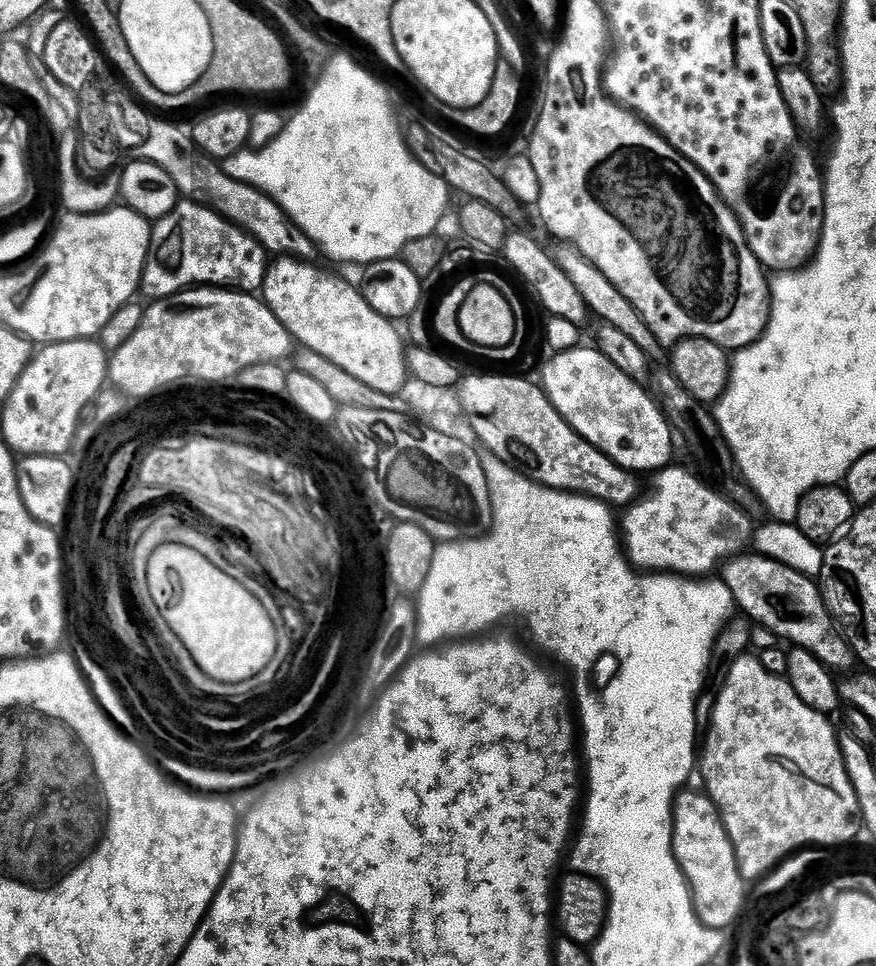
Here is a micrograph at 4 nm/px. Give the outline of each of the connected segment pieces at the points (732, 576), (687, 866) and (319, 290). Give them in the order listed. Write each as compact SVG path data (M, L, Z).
M759 554L748 555L734 556L722 568L722 579L730 590L733 605L753 625L759 626L763 631L772 632L781 641L789 640L789 645L804 648L814 654L814 658L826 665L829 672L851 673L848 671L858 664L856 654L843 631L832 619L828 607L824 605L824 595L820 593L819 583L782 562Z
M680 790L672 802L672 853L687 883L695 888L692 907L707 928L726 924L746 900L746 888L740 884L736 854L732 843L724 839L724 823L714 802L703 791Z
M276 258L269 263L268 272L264 276L262 299L270 311L286 326L297 345L309 352L322 354L322 358L330 358L330 362L342 366L342 370L354 374L354 378L366 382L366 386L374 386L374 390L382 390L391 396L401 391L404 383L409 383L408 367L404 361L406 344L400 341L400 332L393 321L378 314L361 294L359 287L347 284L328 272L322 272L313 263L291 258Z

